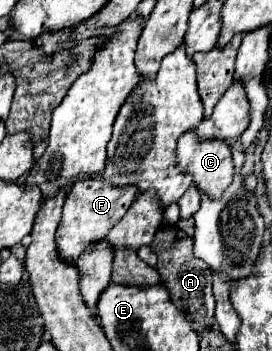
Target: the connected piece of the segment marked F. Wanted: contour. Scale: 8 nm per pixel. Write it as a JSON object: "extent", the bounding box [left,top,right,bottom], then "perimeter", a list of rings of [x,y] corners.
{"extent":[57,175,137,263],"perimeter":[[[101,175],[77,181],[77,185],[73,185],[71,193],[67,195],[67,201],[63,205],[63,219],[57,229],[57,249],[61,259],[67,263],[77,263],[79,255],[85,249],[107,237],[111,227],[127,213],[135,197],[137,197],[135,189],[109,185],[109,181],[105,181]]]}

